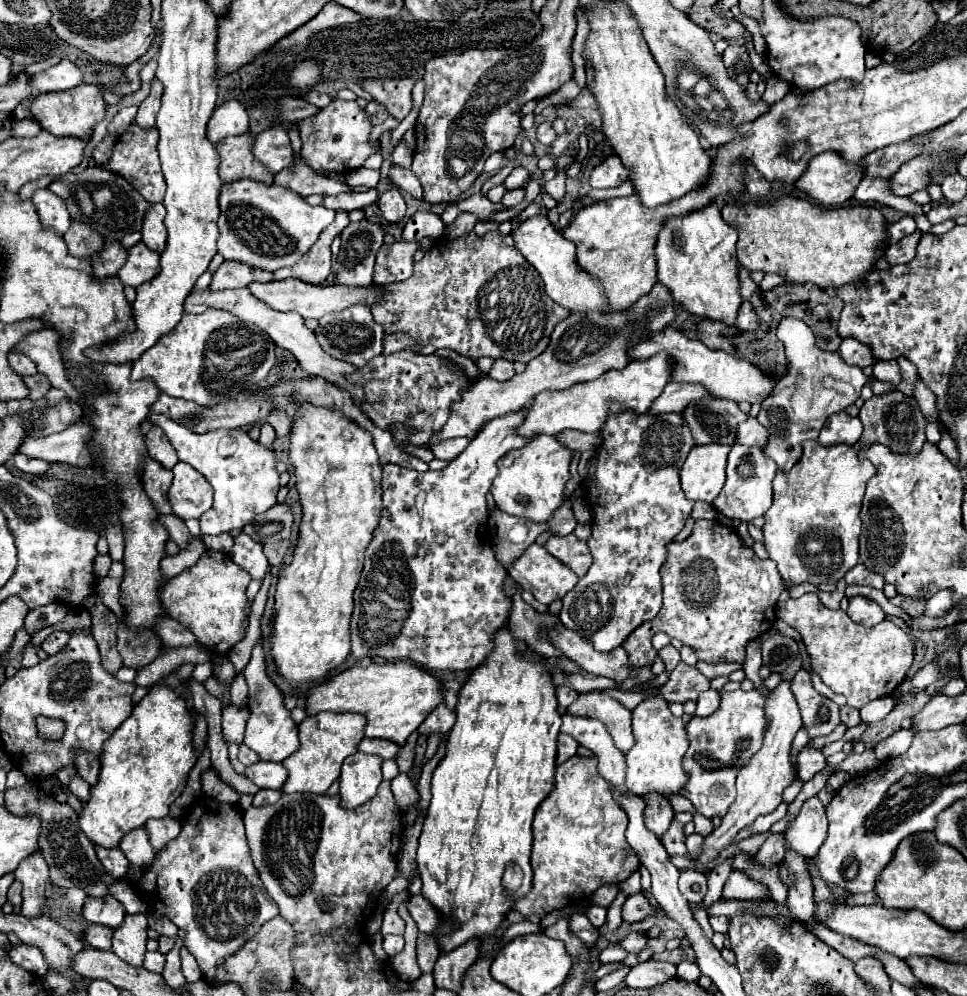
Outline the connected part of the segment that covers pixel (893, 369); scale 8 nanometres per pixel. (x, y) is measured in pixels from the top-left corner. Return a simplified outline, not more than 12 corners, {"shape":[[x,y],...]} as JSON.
{"shape":[[878,360],[872,372],[878,380],[900,382],[896,360]]}

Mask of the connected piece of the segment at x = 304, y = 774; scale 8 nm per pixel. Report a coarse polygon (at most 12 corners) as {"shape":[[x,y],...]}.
{"shape":[[362,714],[298,724],[282,790],[324,794],[364,738]]}

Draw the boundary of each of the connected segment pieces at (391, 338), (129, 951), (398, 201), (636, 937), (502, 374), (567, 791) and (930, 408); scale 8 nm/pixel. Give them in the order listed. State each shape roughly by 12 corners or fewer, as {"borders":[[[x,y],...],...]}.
{"borders":[[[398,332],[384,336],[384,356],[410,346],[420,348],[410,336]],[[126,914],[112,952],[134,968],[144,962],[146,914]],[[392,188],[378,198],[378,208],[388,222],[406,216],[406,200]],[[630,932],[620,944],[640,952],[648,944],[646,932]],[[496,360],[488,372],[494,380],[510,380],[516,372],[512,362]],[[572,756],[532,824],[546,916],[640,866],[598,760]],[[918,380],[914,398],[940,430],[944,426],[938,420],[936,396]]]}

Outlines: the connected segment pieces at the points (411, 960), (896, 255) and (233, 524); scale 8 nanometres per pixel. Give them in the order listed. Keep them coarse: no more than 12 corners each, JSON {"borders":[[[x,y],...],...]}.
{"borders":[[[404,904],[398,908],[406,922],[404,950],[390,958],[400,978],[416,980],[420,968],[416,964],[418,928],[408,916]],[[916,230],[886,248],[892,266],[914,260],[922,232]],[[154,412],[182,462],[214,488],[186,522],[222,534],[276,504],[272,450],[246,432],[194,434]]]}

